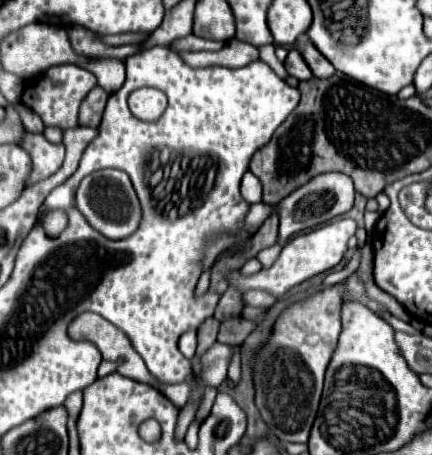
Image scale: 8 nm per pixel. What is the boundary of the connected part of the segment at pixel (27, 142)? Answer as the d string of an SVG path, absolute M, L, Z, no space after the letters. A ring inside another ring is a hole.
M24 134L24 140L20 144L28 154L32 156L32 176L28 184L34 184L38 180L44 180L52 176L64 162L64 146L62 144L50 144L44 134Z

